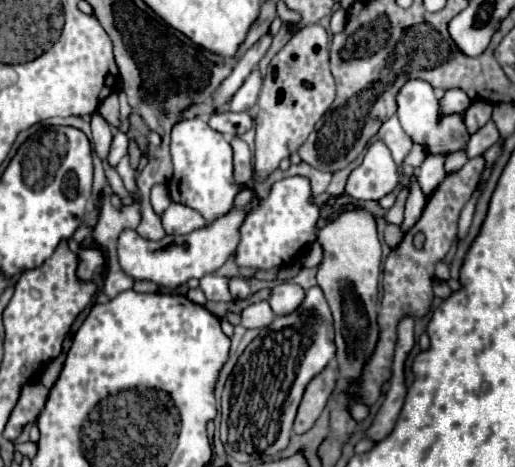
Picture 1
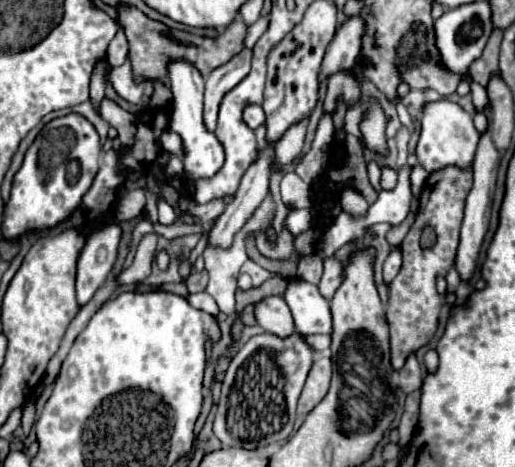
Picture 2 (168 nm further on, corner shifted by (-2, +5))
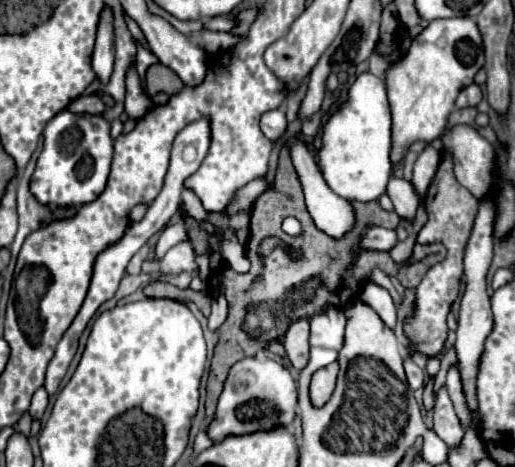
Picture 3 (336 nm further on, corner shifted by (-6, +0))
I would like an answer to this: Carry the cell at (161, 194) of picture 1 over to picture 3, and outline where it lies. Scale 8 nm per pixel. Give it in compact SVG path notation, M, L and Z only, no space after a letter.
M167 224L163 230L161 230L161 236L159 236L159 242L157 242L157 248L155 248L155 258L163 258L163 254L177 242L183 242L187 240L187 234L185 234L185 226L173 226L173 224Z

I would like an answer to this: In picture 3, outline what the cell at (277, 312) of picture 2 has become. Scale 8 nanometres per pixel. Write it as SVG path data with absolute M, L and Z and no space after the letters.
M299 318L297 322L293 322L285 332L285 338L283 338L285 354L295 370L301 370L307 364L307 354L309 354L307 338L309 338L309 324L305 318Z

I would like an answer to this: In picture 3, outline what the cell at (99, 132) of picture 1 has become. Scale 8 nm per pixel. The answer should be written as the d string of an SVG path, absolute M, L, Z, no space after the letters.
M105 8L99 30L97 30L97 42L93 50L93 72L97 74L97 80L101 84L107 84L113 74L113 26L111 26L111 10Z

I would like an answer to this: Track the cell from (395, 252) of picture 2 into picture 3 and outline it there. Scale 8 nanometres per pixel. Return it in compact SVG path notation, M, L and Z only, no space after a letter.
M365 282L361 288L361 300L371 304L371 308L375 308L375 312L379 312L379 316L383 318L383 322L393 328L397 322L397 314L395 314L395 302L389 294L387 288L375 284L375 282Z

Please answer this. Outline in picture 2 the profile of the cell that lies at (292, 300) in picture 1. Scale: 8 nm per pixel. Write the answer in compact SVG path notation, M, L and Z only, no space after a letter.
M291 279L283 299L291 309L295 329L301 335L313 335L313 333L331 335L333 323L329 301L323 299L323 295L315 285L303 279Z

